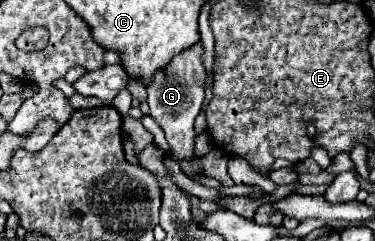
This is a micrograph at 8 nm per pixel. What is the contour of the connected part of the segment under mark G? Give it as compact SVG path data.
M198 42L192 48L188 48L186 52L174 56L174 60L166 66L166 70L156 72L152 84L148 86L150 116L164 130L166 142L172 150L172 160L180 164L180 170L188 178L204 176L202 166L192 162L196 158L196 154L194 154L194 138L196 138L194 120L204 102L204 80L206 80L206 72L202 66L202 44Z

